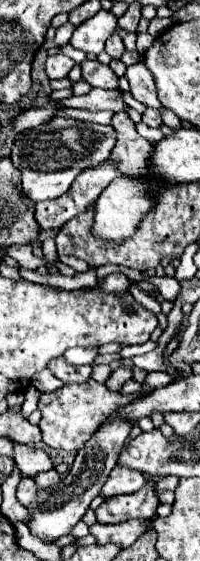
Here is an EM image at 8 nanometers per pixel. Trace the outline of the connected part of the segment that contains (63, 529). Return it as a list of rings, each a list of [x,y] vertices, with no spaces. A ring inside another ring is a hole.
[[[116,421],[116,425],[104,425],[104,429],[98,429],[92,435],[92,439],[78,451],[66,477],[62,477],[56,483],[56,487],[38,491],[36,503],[28,507],[32,515],[32,525],[30,525],[32,535],[50,543],[56,537],[70,533],[70,529],[82,519],[82,515],[90,507],[90,501],[102,491],[104,483],[108,481],[110,471],[116,467],[116,457],[120,455],[120,449],[128,439],[130,429],[132,425],[124,425],[124,421]]]

